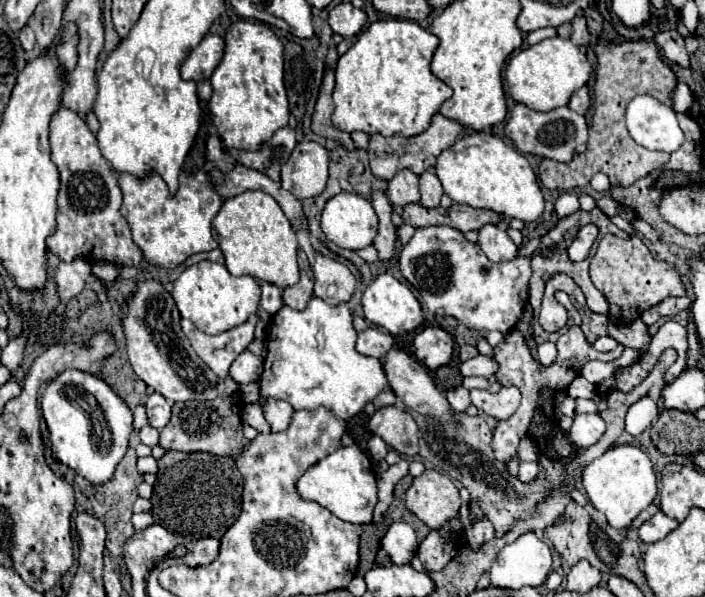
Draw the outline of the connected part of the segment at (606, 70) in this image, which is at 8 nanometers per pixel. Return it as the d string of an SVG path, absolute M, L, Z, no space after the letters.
M580 15L574 17L572 27L574 27L574 33L570 39L578 41L580 45L592 45L598 59L596 85L594 85L596 113L592 115L592 121L590 121L588 149L576 155L570 163L556 163L554 159L542 159L538 167L540 181L548 189L572 191L580 185L586 185L596 171L602 171L610 177L610 183L614 187L630 187L634 181L646 177L646 173L652 173L654 169L662 167L670 159L670 153L648 151L636 145L636 141L628 135L628 129L624 125L626 105L632 97L648 93L671 107L670 91L676 87L676 75L660 59L654 39L638 39L638 41L626 41L618 45L608 43L608 41L594 41L586 29L586 19Z

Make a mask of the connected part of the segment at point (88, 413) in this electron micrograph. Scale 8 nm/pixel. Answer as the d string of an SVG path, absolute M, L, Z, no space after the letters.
M66 369L48 383L40 405L50 431L52 455L92 485L102 485L112 479L112 471L124 457L132 435L132 411L124 405L120 395L100 377Z

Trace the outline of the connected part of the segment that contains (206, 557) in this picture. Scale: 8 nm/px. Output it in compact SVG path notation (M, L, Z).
M208 537L206 539L206 543L204 541L198 541L198 543L194 543L194 561L196 561L196 565L208 565L210 561L214 561L214 557L218 555L218 541L216 539L212 539L212 537Z

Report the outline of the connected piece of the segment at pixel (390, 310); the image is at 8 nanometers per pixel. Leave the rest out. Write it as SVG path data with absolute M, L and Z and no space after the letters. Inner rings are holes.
M382 273L372 281L372 285L362 295L362 307L364 307L364 317L368 323L386 329L392 335L414 331L424 321L422 307L418 299L414 297L414 293L390 273Z

